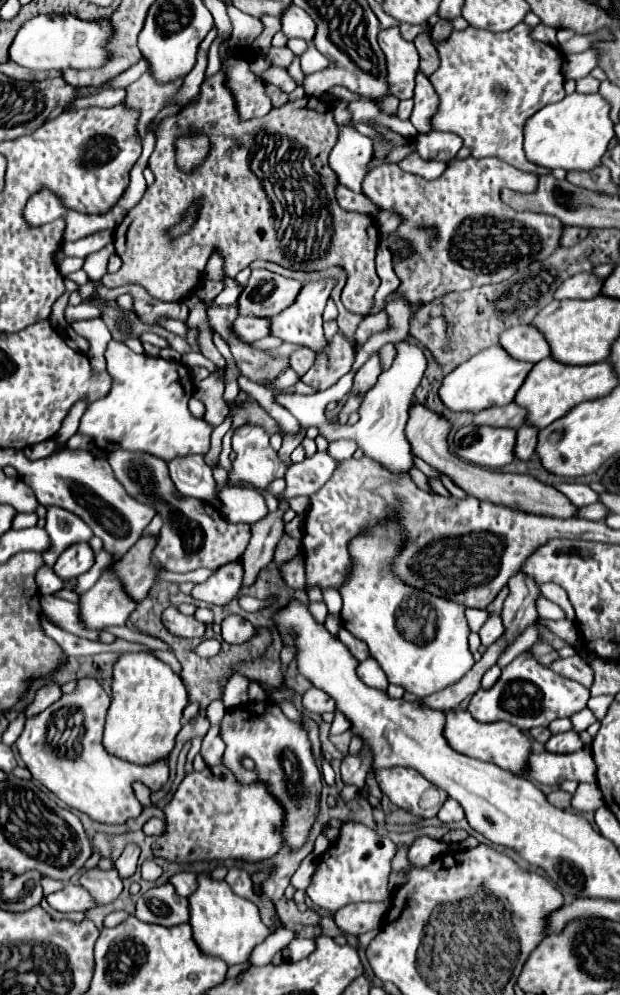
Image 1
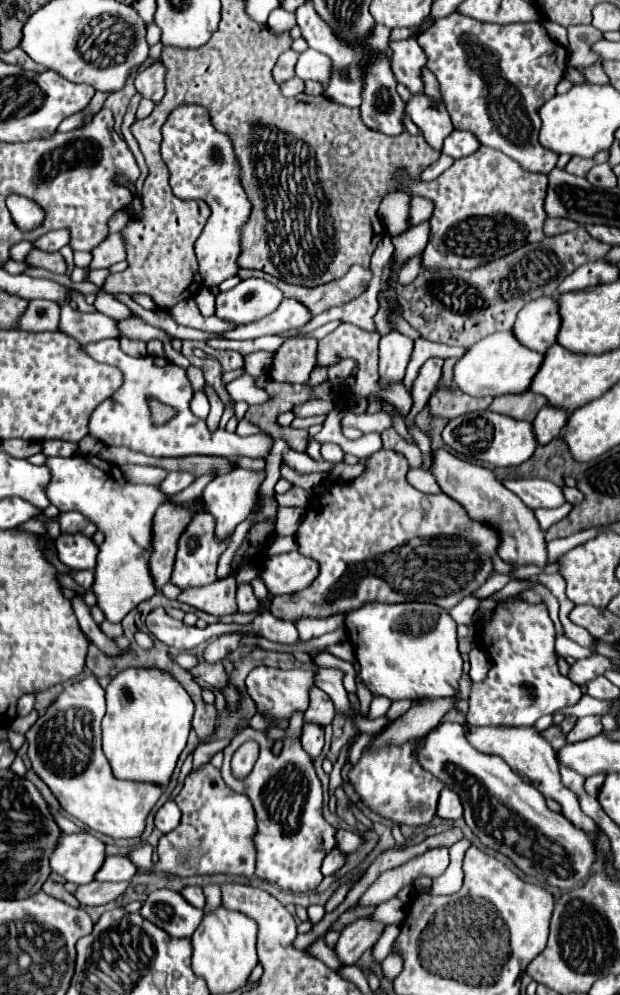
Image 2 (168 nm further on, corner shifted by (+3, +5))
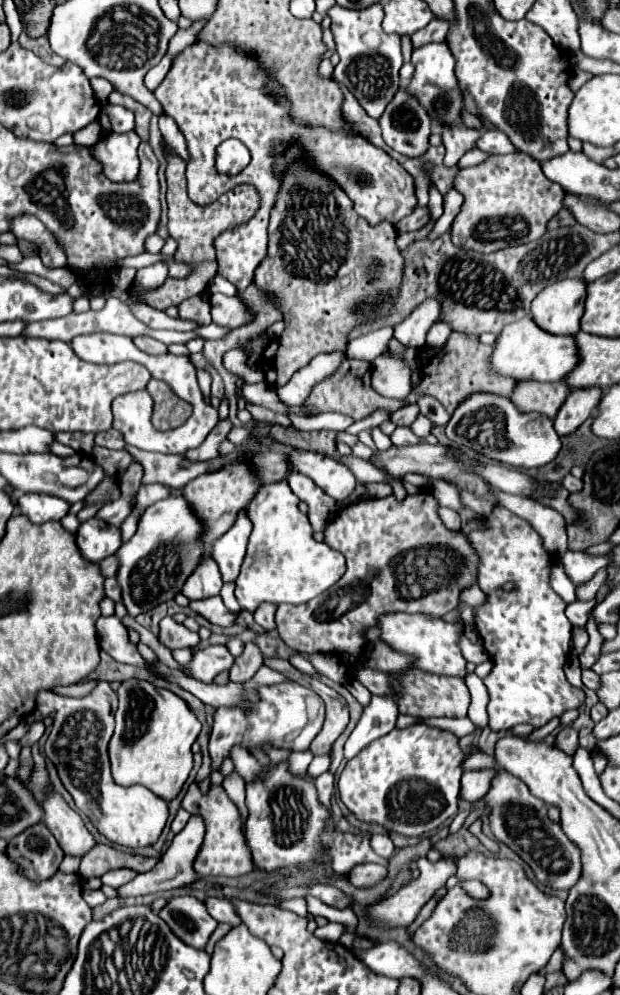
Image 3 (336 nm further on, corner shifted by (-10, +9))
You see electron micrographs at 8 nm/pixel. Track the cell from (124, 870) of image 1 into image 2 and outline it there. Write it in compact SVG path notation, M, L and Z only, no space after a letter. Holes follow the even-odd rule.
M107 860L99 868L95 880L97 882L123 882L123 880L131 880L135 872L137 868L131 860Z

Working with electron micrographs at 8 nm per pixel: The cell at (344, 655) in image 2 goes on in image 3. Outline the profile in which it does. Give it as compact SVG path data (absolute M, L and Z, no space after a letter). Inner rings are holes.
M172 616L162 618L158 640L160 640L162 644L166 644L170 650L176 650L176 648L196 648L196 646L200 644L198 632L188 630L184 624L176 622Z

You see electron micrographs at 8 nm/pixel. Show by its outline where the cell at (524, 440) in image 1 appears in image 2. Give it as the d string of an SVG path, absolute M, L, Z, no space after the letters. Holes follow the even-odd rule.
M555 406L541 408L537 418L535 418L535 422L533 422L533 428L535 428L535 434L537 434L537 442L539 444L547 444L553 438L557 438L561 428L567 424L567 418L569 418L567 410L561 410L561 408L555 408Z

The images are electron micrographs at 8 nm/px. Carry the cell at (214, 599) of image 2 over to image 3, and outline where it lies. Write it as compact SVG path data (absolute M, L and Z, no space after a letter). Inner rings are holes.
M214 596L214 598L202 598L198 602L190 602L190 608L202 616L206 616L212 624L218 626L232 626L238 618L236 612L230 612L224 602L222 596Z

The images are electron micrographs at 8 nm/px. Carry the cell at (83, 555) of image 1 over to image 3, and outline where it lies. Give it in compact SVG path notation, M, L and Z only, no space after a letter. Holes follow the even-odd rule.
M90 518L78 528L76 544L82 558L86 558L88 562L102 562L120 548L122 540L116 526L110 526L98 518Z

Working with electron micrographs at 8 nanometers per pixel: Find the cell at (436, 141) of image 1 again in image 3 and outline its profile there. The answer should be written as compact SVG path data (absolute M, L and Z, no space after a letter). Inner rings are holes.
M486 130L478 142L476 148L480 148L486 154L508 154L508 152L518 152L510 140L506 138L506 134L502 134L500 130Z

